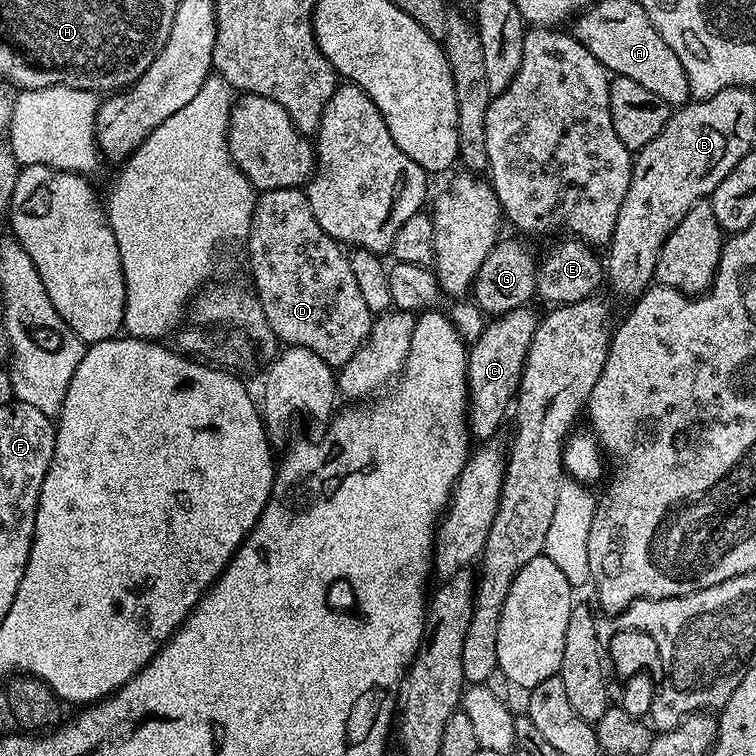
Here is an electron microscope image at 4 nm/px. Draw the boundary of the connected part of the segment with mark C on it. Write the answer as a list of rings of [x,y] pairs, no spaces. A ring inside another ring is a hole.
[[[525,306],[523,308],[515,308],[510,310],[499,318],[492,318],[487,321],[484,325],[484,329],[480,331],[479,336],[476,337],[474,343],[468,348],[468,423],[470,425],[470,432],[473,437],[477,436],[477,441],[483,442],[486,440],[491,440],[497,435],[496,427],[504,420],[504,415],[509,415],[510,405],[513,403],[514,397],[519,393],[520,390],[520,376],[524,373],[524,363],[528,357],[528,347],[530,342],[534,338],[534,330],[536,329],[538,323],[538,312],[532,309],[532,306]]]

